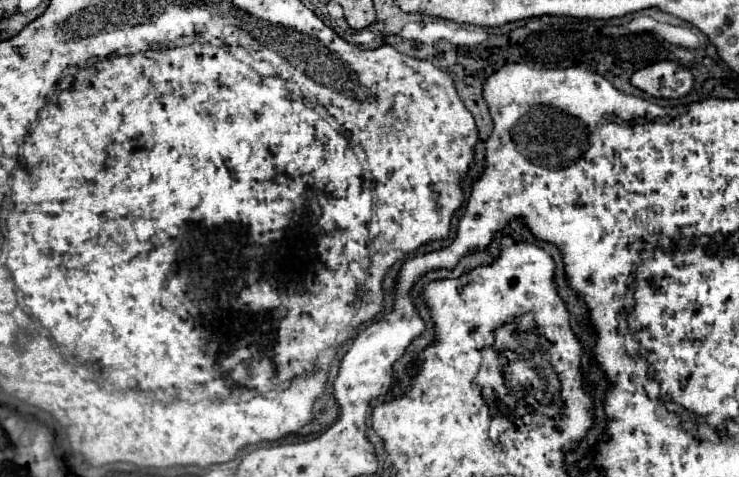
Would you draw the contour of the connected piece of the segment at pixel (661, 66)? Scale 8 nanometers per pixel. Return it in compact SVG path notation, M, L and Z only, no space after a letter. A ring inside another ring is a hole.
M659 61L631 75L631 85L657 99L683 97L693 89L693 75L675 61Z

